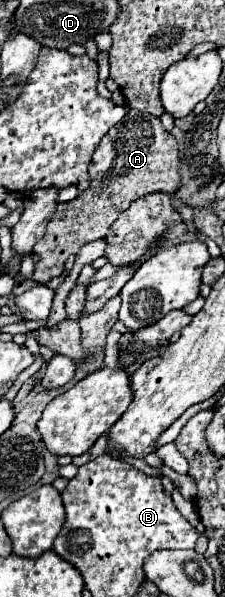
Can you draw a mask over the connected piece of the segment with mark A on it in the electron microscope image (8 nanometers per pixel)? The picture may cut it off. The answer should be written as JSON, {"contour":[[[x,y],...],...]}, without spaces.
{"contour":[[[128,110],[126,116],[100,140],[92,156],[90,188],[72,202],[56,206],[44,238],[34,246],[34,254],[40,260],[36,262],[36,272],[30,278],[38,284],[46,284],[48,280],[60,276],[66,258],[78,254],[86,242],[104,238],[118,214],[136,198],[150,192],[174,194],[180,184],[178,162],[178,142],[164,130],[160,118]]]}

